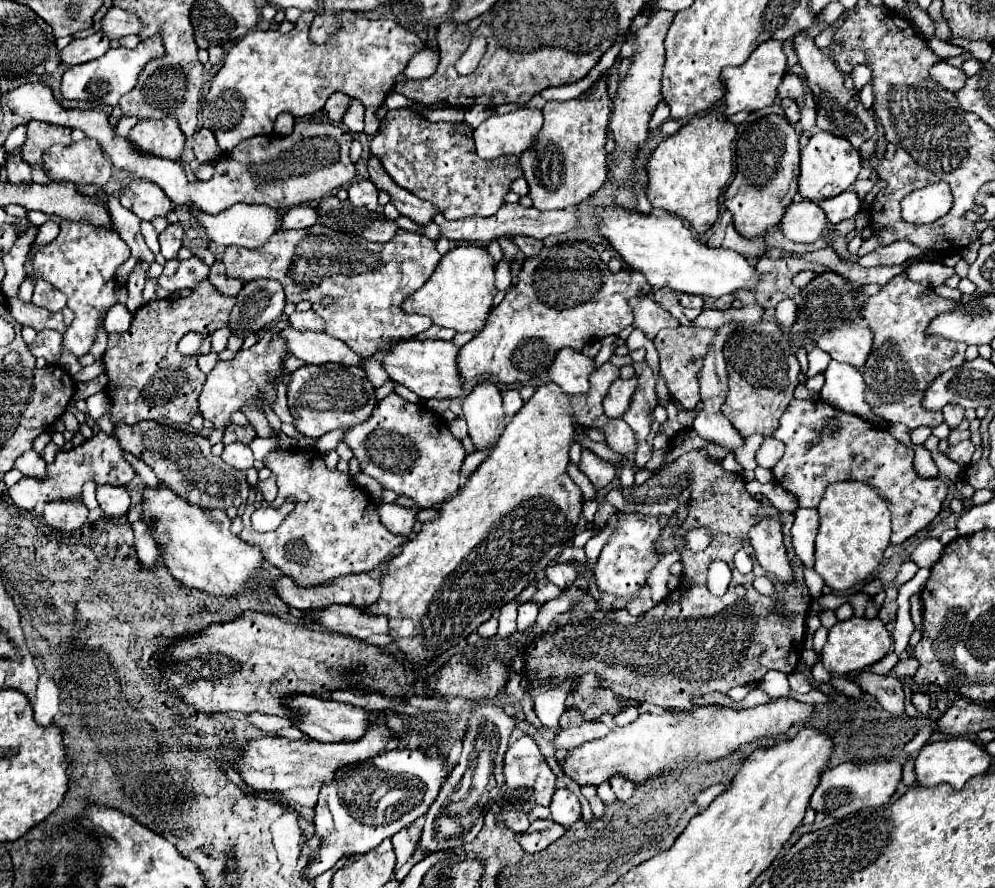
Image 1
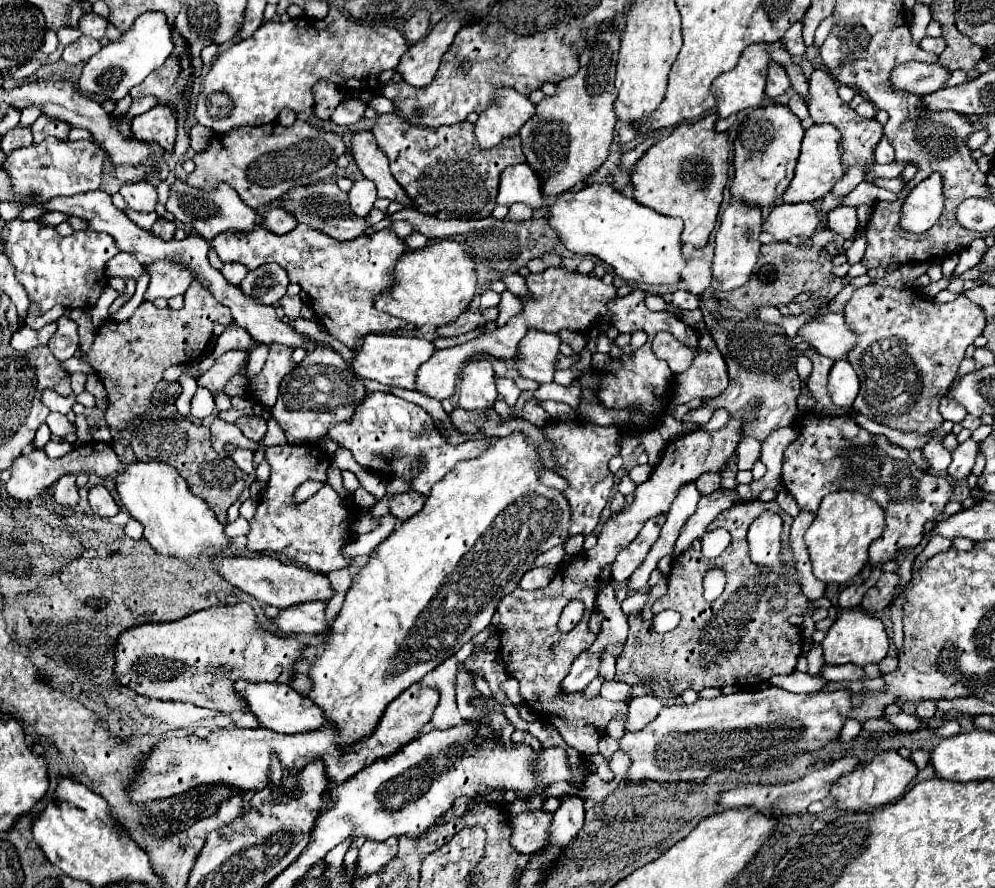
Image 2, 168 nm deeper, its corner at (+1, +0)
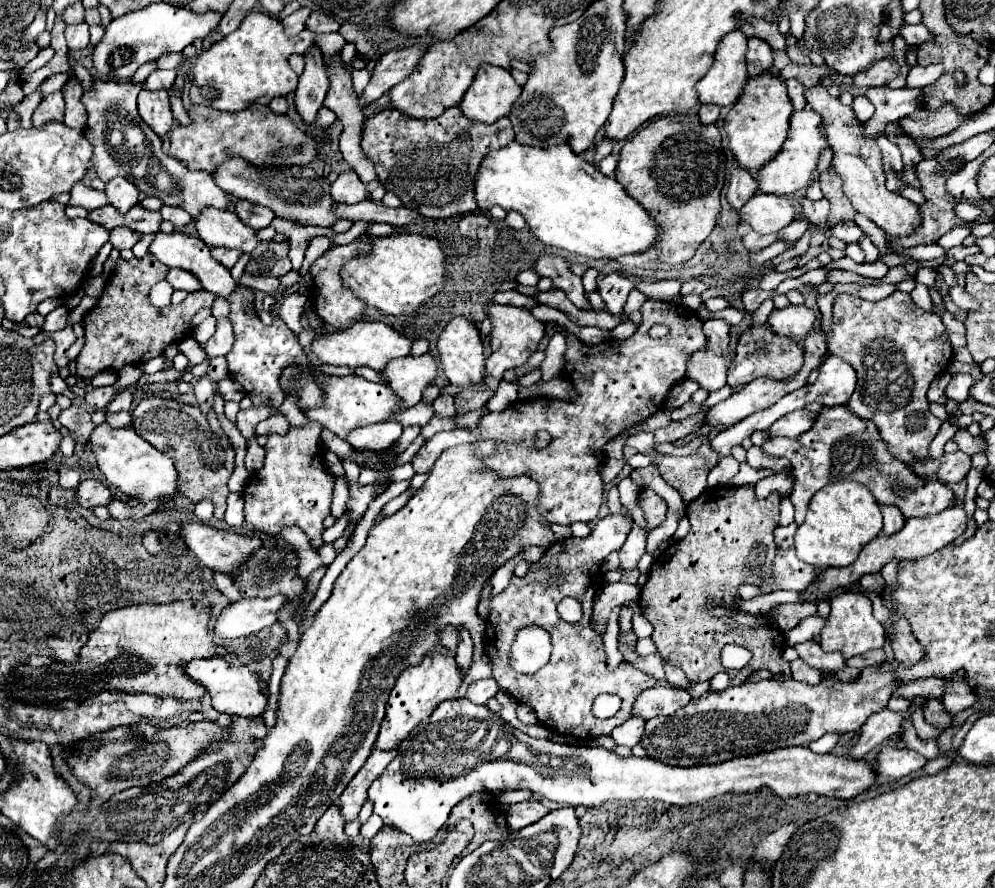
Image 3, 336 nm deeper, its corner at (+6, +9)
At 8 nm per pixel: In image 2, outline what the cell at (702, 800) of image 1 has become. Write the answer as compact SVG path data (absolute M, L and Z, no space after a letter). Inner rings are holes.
M843 757L839 761L833 761L829 767L813 771L805 775L803 779L797 779L793 783L785 785L737 785L729 791L725 791L719 799L719 805L723 809L735 809L735 807L755 807L757 811L781 811L781 813L801 813L807 811L807 807L815 801L823 801L829 795L829 789L833 783L837 783L843 775L851 773L859 765L857 757Z

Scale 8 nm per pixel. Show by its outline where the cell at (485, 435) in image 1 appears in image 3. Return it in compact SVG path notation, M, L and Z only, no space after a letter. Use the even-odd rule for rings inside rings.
M456 316L444 328L440 342L440 362L452 386L468 388L484 382L484 346L478 328Z

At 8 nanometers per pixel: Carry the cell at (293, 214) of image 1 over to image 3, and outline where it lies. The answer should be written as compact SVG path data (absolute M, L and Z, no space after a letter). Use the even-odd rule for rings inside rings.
M236 202L236 214L240 216L240 220L244 220L244 224L256 230L270 226L270 222L274 220L274 212L270 208L248 202Z

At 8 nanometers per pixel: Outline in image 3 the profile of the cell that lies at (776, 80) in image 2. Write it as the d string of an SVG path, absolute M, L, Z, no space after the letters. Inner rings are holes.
M748 38L748 74L750 76L760 76L764 72L770 72L774 68L774 58L772 58L772 48L758 38Z

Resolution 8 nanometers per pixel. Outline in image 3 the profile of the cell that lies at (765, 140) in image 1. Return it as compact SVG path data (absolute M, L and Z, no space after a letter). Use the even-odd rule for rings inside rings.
M762 74L748 80L742 96L728 112L724 124L730 140L730 150L740 168L756 174L764 164L768 164L768 160L776 158L776 154L784 146L784 140L788 138L792 112L792 102L780 78L776 78L774 74Z

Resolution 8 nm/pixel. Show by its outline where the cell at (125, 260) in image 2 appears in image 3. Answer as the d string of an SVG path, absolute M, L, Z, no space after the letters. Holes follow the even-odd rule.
M114 228L110 232L110 242L116 250L126 250L126 248L132 248L136 242L140 240L140 234L138 232L132 232L130 228Z

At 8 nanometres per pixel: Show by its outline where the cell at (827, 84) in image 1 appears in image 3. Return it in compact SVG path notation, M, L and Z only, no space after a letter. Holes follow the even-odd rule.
M816 84L806 90L806 102L824 118L824 130L830 148L834 150L832 166L844 180L844 194L850 198L856 212L870 218L878 228L890 236L906 236L920 224L918 206L890 190L886 190L886 176L882 168L882 154L876 138L864 136L864 122L860 122L850 106L844 106L838 98L828 94L826 84Z

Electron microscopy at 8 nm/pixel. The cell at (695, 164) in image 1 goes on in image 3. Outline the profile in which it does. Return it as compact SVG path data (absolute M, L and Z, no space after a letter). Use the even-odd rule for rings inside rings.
M672 114L650 122L632 140L628 140L620 152L616 166L616 180L624 190L636 198L662 226L664 234L656 244L658 260L666 264L680 264L694 256L696 248L708 238L720 212L720 190L724 186L724 154L722 138L716 124L702 124L698 116Z

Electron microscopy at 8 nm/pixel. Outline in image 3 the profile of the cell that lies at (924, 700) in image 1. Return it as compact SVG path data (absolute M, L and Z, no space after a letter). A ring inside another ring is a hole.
M926 698L926 700L922 702L922 712L924 712L924 720L926 720L926 722L930 722L930 724L942 728L942 730L950 726L950 720L952 720L952 718L950 718L950 714L944 712L940 700L936 700L936 698Z

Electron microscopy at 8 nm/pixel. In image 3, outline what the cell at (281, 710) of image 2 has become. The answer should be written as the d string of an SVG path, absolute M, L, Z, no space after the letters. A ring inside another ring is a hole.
M200 658L186 666L186 674L210 692L212 706L218 712L230 716L262 716L268 710L268 684L256 672L250 672L248 666L230 666L224 658Z

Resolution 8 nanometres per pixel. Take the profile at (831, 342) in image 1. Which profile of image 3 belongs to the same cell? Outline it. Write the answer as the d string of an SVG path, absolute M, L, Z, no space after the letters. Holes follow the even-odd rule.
M788 306L784 310L772 310L768 324L780 336L804 338L818 324L818 314L808 306Z

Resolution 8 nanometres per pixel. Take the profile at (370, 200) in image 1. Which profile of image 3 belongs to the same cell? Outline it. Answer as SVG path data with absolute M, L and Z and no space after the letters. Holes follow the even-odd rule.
M344 172L332 184L330 194L336 202L356 204L356 202L362 202L366 198L368 190L366 190L366 184L360 180L360 176L356 176L356 172Z

